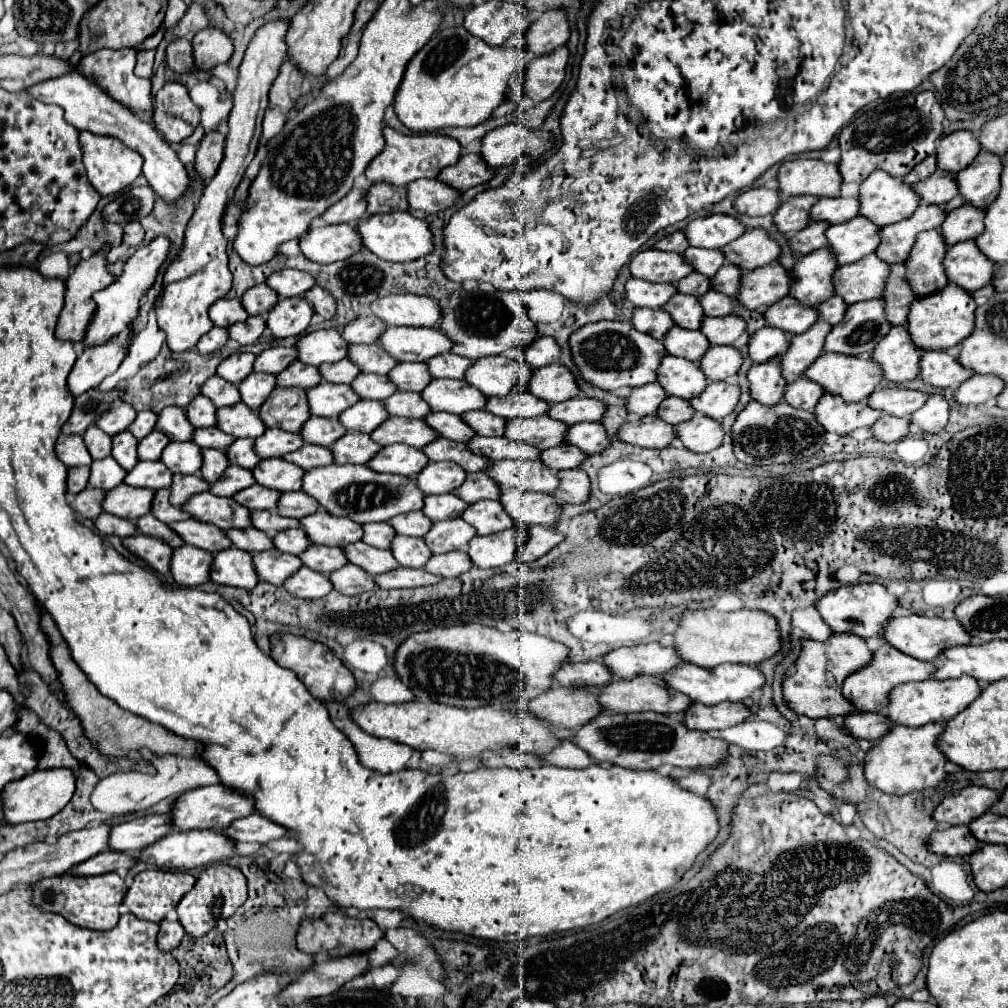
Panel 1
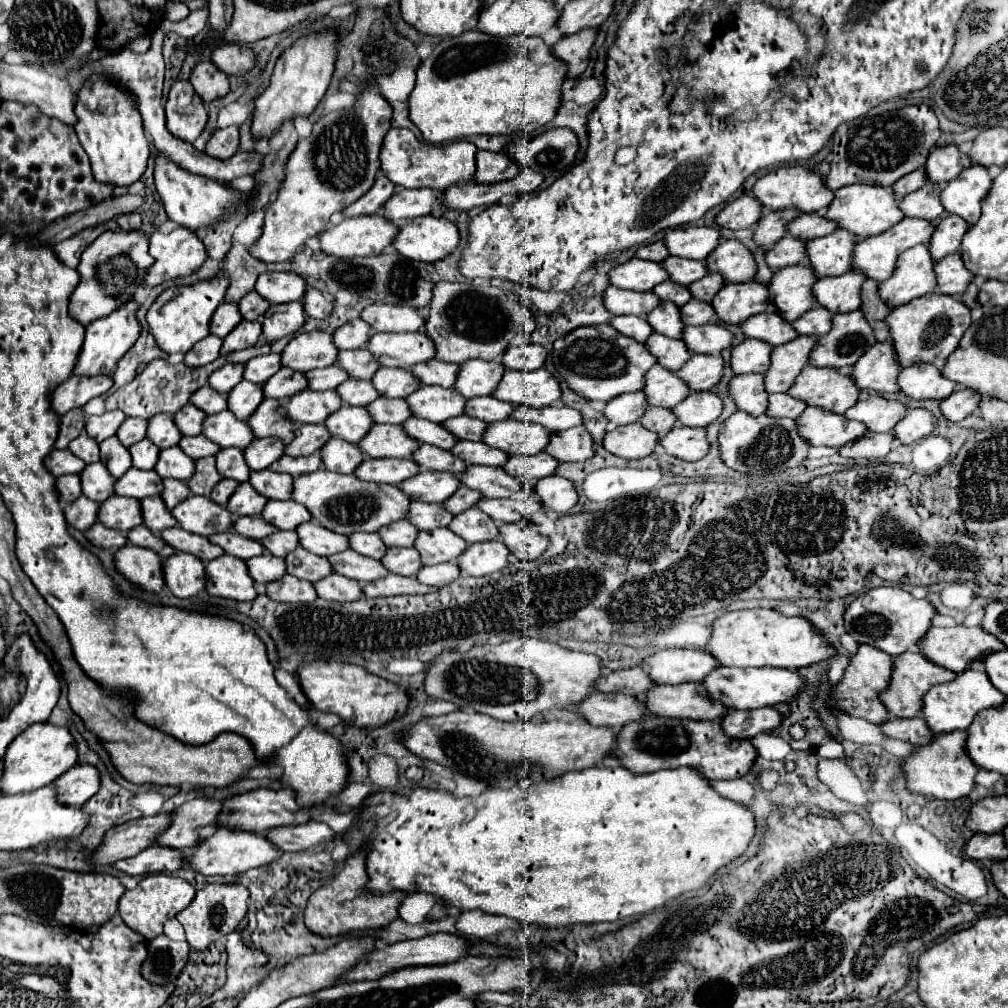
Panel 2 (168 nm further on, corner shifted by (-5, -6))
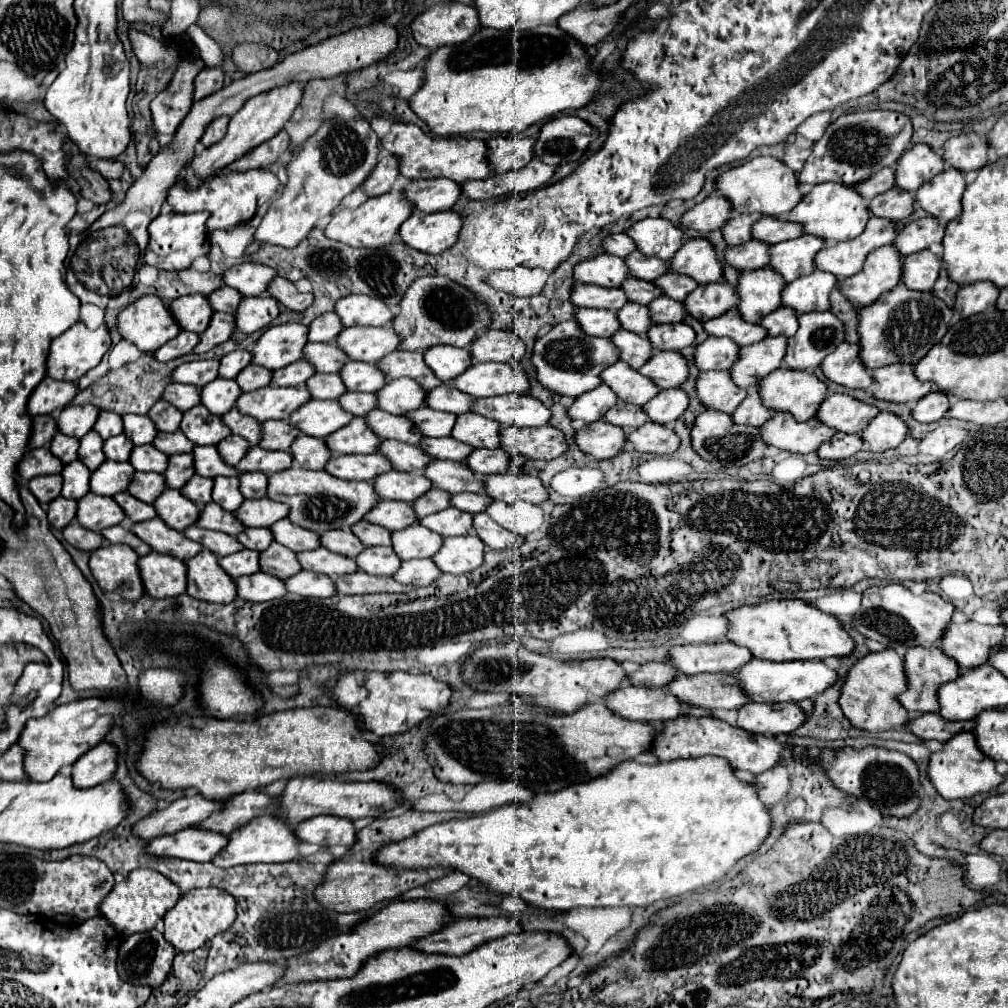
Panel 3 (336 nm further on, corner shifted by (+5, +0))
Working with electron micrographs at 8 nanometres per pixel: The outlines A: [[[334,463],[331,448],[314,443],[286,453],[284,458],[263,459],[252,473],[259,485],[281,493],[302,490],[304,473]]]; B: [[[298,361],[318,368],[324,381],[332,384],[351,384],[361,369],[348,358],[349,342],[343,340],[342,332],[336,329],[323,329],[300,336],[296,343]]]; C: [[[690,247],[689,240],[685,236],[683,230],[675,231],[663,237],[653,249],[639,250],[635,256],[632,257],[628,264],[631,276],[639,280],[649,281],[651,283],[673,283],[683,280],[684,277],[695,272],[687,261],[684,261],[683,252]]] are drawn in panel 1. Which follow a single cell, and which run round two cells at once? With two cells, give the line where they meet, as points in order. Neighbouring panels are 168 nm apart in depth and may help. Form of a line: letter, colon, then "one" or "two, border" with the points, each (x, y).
A: two, border (284, 459), (294, 462), (306, 471)
B: two, border (347, 358), (330, 363), (321, 363), (317, 367)
C: two, border (654, 248), (675, 251), (681, 254)

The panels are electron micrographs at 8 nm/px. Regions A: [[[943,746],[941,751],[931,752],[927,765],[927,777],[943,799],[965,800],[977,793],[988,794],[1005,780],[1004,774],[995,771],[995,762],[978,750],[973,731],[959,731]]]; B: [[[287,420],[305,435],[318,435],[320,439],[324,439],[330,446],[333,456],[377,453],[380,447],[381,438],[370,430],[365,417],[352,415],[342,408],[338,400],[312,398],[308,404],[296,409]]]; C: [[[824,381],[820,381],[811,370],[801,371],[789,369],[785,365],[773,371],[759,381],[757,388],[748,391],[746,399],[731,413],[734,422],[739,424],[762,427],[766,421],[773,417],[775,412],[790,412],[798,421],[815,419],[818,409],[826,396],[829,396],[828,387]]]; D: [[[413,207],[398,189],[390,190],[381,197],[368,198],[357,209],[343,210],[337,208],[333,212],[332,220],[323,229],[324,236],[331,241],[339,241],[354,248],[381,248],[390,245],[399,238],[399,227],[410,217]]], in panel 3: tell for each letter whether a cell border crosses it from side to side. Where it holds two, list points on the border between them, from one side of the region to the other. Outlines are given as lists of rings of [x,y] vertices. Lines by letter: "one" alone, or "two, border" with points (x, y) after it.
A: one
B: two, border (355, 416), (339, 428), (324, 439)
C: two, border (757, 388), (756, 391), (760, 395), (761, 401), (768, 408), (775, 411)
D: one

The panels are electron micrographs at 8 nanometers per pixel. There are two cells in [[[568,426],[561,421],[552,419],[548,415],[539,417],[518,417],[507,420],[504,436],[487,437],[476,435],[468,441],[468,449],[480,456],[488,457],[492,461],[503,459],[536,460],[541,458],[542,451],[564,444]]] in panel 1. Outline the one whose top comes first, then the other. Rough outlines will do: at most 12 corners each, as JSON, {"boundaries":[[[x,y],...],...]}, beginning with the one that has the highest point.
{"boundaries":[[[548,415],[507,420],[508,440],[540,451],[564,444],[568,426]],[[473,436],[468,449],[492,461],[536,460],[542,451],[506,436]]]}

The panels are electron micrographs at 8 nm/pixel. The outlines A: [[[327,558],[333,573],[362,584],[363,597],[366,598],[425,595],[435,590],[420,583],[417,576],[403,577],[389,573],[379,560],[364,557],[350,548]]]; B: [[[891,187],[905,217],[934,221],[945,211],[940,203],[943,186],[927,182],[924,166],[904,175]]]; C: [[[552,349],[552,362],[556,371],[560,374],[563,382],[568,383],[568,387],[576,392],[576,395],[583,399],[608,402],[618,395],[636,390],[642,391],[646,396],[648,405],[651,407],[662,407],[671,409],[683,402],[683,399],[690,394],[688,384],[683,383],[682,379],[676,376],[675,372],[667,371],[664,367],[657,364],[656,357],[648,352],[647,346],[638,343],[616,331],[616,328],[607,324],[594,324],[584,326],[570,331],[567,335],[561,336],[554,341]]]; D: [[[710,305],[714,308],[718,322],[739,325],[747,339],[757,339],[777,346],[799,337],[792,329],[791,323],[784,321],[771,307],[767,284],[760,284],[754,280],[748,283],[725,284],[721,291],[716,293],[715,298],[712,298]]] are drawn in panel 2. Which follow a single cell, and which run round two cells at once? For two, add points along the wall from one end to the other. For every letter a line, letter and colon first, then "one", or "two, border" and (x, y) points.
A: two, border (389, 573), (375, 580), (362, 585)
B: two, border (927, 182), (917, 189), (908, 192), (899, 200)
C: two, border (656, 364), (643, 375), (642, 389)
D: two, border (770, 307), (748, 316), (738, 324)

